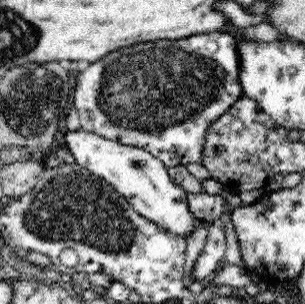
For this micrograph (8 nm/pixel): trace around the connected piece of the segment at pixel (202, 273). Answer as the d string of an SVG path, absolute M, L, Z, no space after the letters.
M207 223L208 236L206 237L206 244L204 249L194 264L194 274L196 281L201 282L216 272L216 268L221 266L222 261L225 260L226 251L226 236L224 235L223 225L220 223Z

